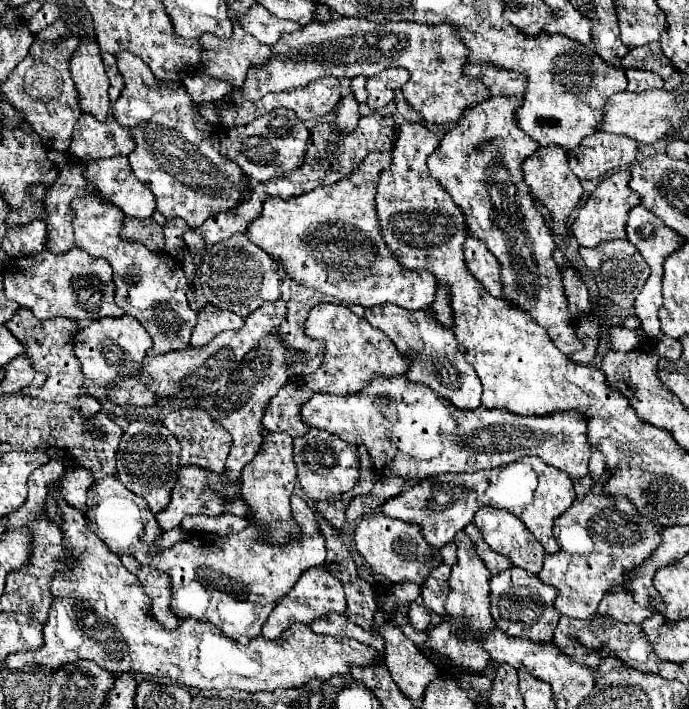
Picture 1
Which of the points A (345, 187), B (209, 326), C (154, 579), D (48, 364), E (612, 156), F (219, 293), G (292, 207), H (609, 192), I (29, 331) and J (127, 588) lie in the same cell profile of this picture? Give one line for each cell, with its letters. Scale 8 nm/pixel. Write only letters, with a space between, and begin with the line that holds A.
A G
B
C
D I
E
F
H
J

